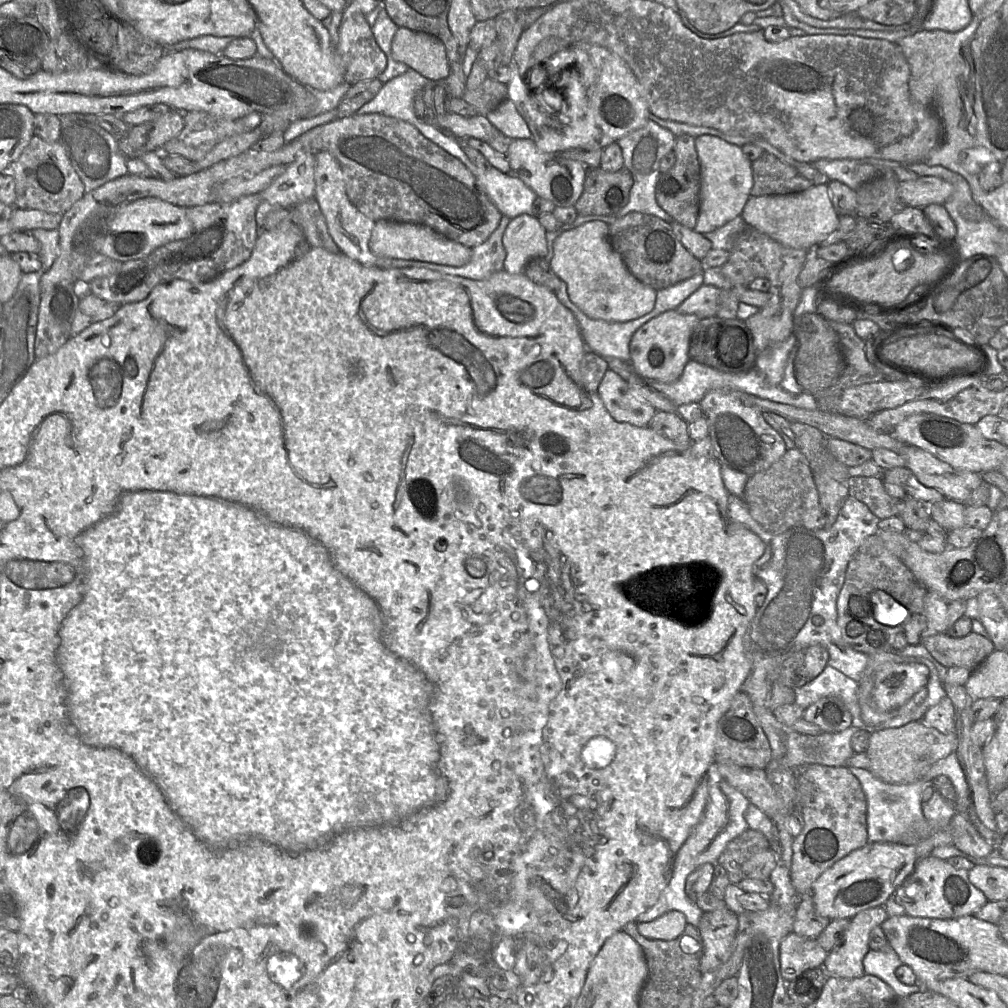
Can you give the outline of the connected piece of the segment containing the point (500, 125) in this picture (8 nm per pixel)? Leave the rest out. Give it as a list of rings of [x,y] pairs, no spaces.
[[[506,98],[486,115],[487,120],[510,139],[529,139],[531,132],[514,103]]]

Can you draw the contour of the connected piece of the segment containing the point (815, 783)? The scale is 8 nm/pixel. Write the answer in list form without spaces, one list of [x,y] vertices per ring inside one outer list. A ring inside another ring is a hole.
[[[817,763],[809,764],[809,765],[801,766],[798,769],[796,769],[795,778],[796,778],[796,807],[801,812],[801,815],[803,818],[803,827],[800,834],[796,836],[795,838],[793,838],[791,881],[797,895],[799,897],[802,897],[802,896],[807,896],[811,894],[813,883],[824,871],[826,871],[838,860],[842,859],[853,850],[861,848],[865,846],[867,843],[869,843],[868,830],[867,830],[867,799],[859,780],[850,772],[850,769],[848,767],[832,767],[832,766],[820,765]]]

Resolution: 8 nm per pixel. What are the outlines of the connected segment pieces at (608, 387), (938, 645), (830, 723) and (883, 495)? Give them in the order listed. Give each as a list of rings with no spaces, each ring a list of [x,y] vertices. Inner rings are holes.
[[[610,368],[605,372],[597,392],[607,411],[618,422],[649,426],[657,411],[630,383]]]
[[[973,631],[962,638],[953,638],[946,633],[927,636],[921,639],[921,643],[928,649],[932,657],[946,668],[964,667],[975,670],[993,651],[995,651],[994,645],[989,638]]]
[[[827,696],[809,705],[803,718],[820,727],[824,733],[839,733],[852,726],[852,715],[845,703],[836,696]]]
[[[850,477],[848,496],[864,503],[879,520],[898,516],[904,501],[889,496],[882,477]]]

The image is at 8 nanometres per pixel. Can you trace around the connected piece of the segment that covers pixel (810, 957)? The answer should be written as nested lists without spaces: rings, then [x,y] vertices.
[[[792,931],[780,944],[781,974],[790,982],[809,969],[821,967],[827,955],[816,938],[799,936]]]

